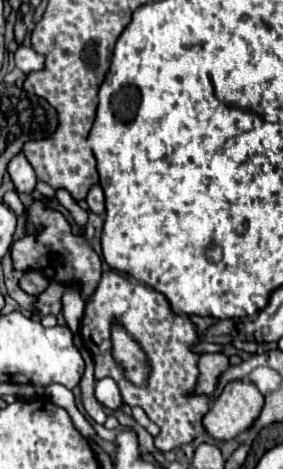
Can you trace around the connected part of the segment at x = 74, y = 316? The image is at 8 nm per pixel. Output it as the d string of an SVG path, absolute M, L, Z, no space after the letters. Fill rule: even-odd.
M68 288L62 296L62 306L64 306L64 318L68 322L68 328L72 332L78 332L78 326L80 326L80 320L82 320L82 314L84 314L84 302L80 298L80 292L76 292L74 288Z

